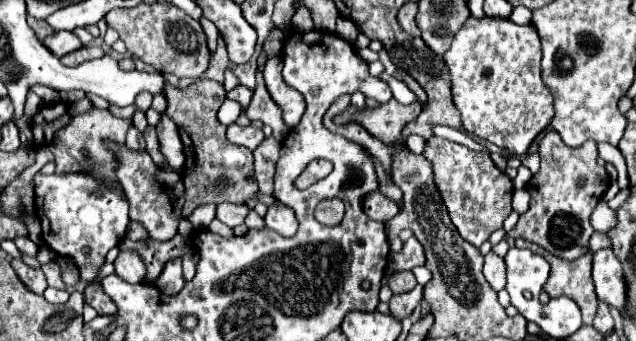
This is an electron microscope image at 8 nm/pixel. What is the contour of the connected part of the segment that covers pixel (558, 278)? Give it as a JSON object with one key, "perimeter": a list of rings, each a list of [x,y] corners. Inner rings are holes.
{"perimeter":[[[516,239],[516,247],[524,247],[534,253],[540,253],[550,263],[550,277],[544,285],[548,295],[570,297],[580,307],[584,325],[592,325],[592,319],[598,307],[598,297],[594,293],[594,283],[592,283],[592,273],[590,273],[592,253],[586,253],[574,261],[564,261],[560,257],[554,257],[546,249],[540,249],[540,245],[534,245],[526,239]]]}

